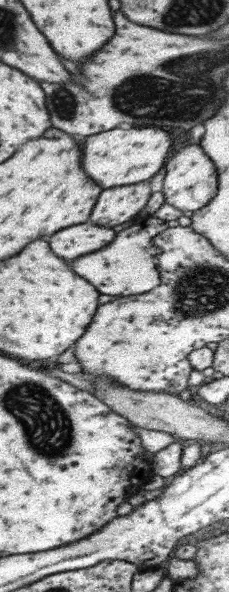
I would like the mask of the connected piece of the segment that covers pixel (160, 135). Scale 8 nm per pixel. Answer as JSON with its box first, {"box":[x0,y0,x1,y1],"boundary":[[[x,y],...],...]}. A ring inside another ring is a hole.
{"box":[79,127,171,189],"boundary":[[[155,127],[111,129],[79,141],[79,149],[83,153],[81,165],[87,177],[91,177],[91,181],[95,181],[95,185],[99,185],[101,189],[138,184],[148,181],[149,177],[153,177],[163,167],[169,145],[171,141],[167,133]]]}

